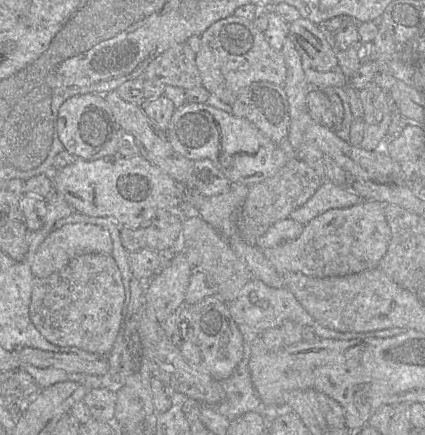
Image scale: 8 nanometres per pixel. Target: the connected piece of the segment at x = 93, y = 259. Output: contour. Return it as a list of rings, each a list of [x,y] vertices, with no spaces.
[[[89,253],[75,257],[63,269],[44,278],[35,278],[29,306],[31,320],[39,332],[58,346],[72,346],[107,355],[113,348],[123,322],[128,318],[128,293],[120,270],[106,253]]]

